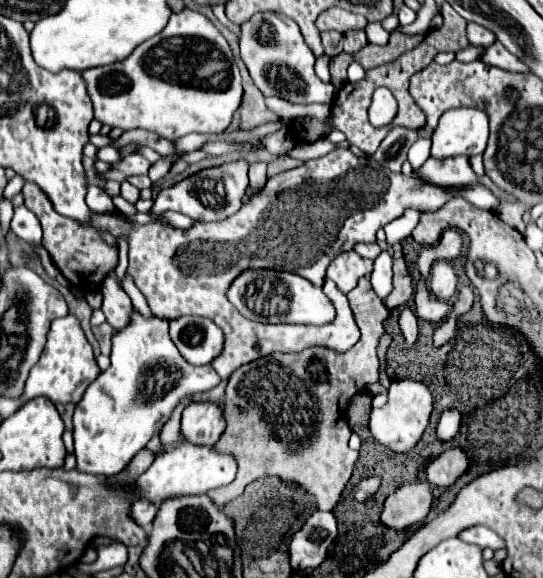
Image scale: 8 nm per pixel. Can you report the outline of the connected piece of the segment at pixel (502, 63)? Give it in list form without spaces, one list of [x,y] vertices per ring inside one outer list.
[[[497,41],[487,47],[481,57],[479,57],[483,63],[487,65],[495,65],[499,69],[507,69],[507,71],[515,71],[515,73],[527,73],[527,65],[523,65],[515,55],[507,53],[507,49],[503,49],[503,45],[499,45]]]

